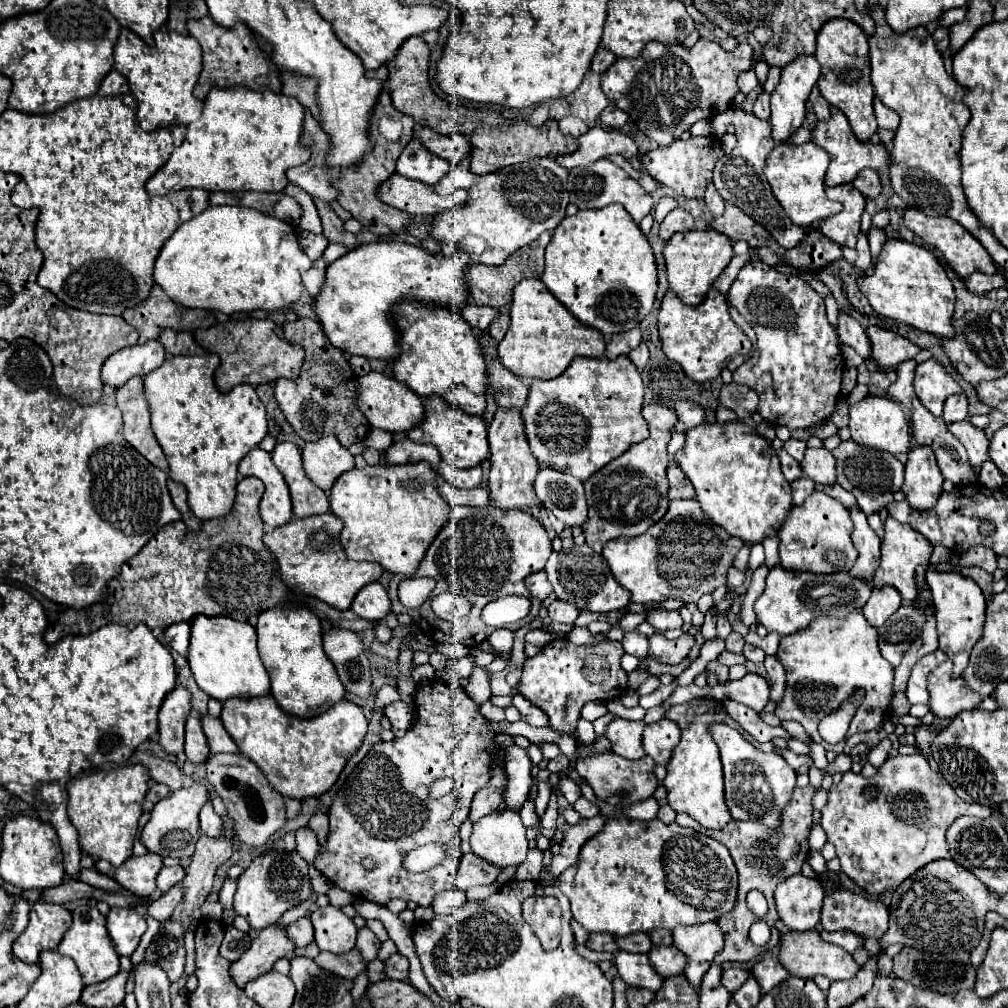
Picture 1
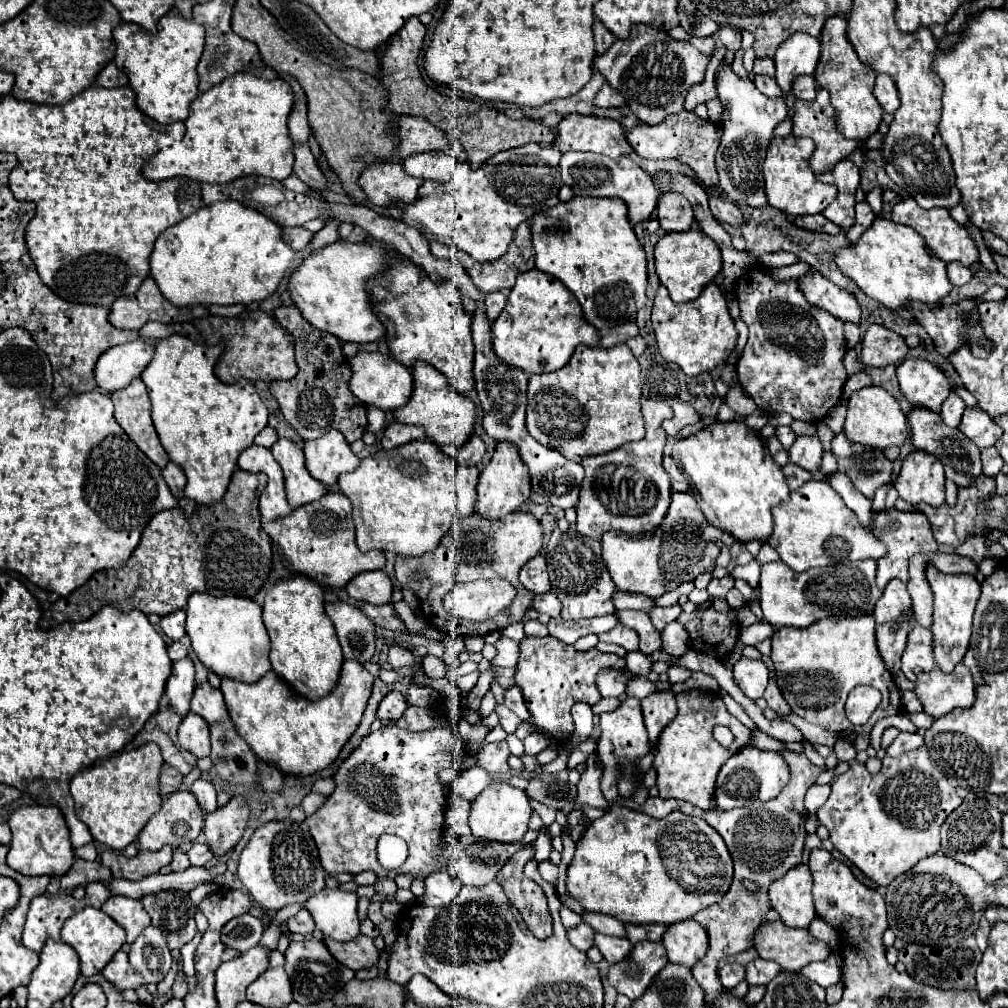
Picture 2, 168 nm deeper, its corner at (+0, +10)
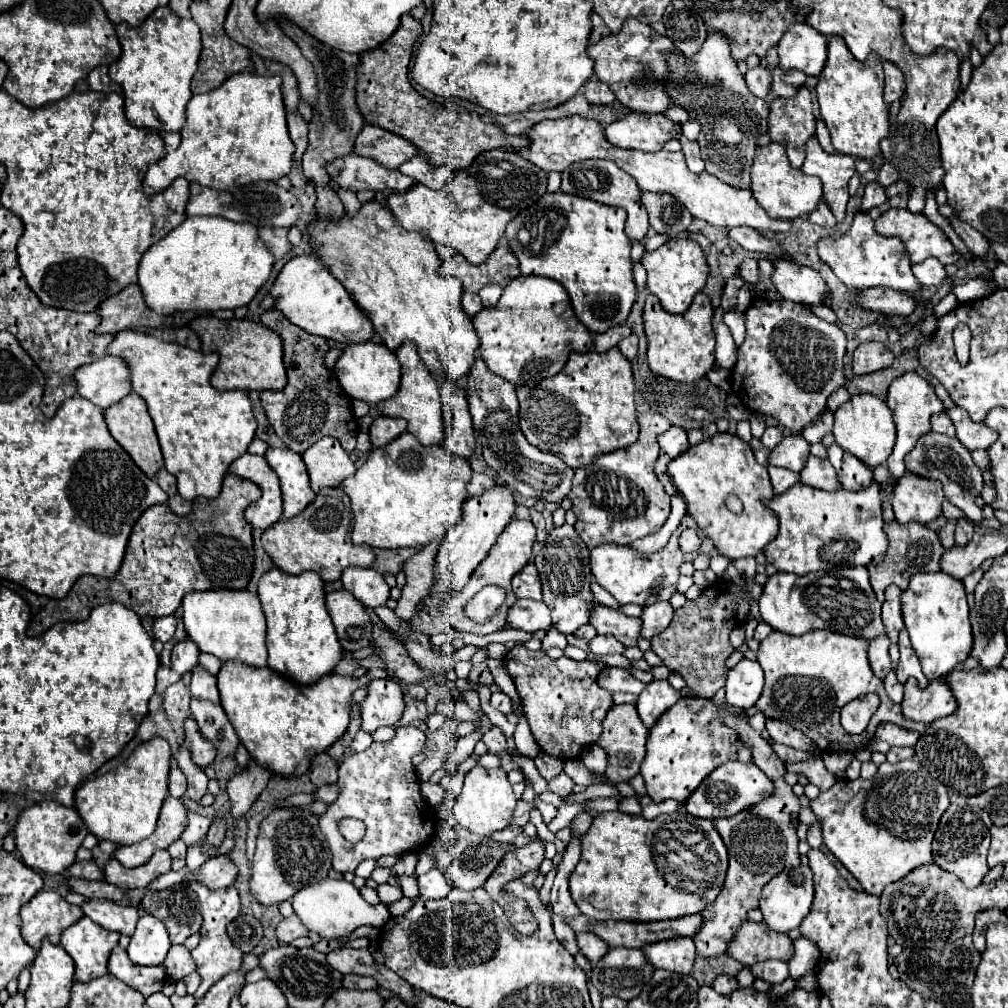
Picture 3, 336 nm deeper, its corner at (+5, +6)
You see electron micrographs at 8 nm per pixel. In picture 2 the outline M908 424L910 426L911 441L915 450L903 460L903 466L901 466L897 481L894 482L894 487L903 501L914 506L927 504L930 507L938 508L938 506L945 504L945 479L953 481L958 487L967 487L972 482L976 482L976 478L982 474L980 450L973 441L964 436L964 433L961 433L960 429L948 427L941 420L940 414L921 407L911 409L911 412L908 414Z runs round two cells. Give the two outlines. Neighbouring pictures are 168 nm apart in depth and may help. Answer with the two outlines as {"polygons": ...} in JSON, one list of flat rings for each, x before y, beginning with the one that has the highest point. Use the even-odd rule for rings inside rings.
{"polygons":[[[921,407,911,409,908,414,908,424,915,450,924,451,924,453,929,453,938,459,943,465,946,479,953,481,958,487,967,487,972,482,976,482,976,478,982,474,980,450,973,441,961,433,960,429,948,427,941,420,940,414]],[[914,450,903,460,894,487,899,497,914,506,927,504,938,508,945,504,945,472,938,459]]]}

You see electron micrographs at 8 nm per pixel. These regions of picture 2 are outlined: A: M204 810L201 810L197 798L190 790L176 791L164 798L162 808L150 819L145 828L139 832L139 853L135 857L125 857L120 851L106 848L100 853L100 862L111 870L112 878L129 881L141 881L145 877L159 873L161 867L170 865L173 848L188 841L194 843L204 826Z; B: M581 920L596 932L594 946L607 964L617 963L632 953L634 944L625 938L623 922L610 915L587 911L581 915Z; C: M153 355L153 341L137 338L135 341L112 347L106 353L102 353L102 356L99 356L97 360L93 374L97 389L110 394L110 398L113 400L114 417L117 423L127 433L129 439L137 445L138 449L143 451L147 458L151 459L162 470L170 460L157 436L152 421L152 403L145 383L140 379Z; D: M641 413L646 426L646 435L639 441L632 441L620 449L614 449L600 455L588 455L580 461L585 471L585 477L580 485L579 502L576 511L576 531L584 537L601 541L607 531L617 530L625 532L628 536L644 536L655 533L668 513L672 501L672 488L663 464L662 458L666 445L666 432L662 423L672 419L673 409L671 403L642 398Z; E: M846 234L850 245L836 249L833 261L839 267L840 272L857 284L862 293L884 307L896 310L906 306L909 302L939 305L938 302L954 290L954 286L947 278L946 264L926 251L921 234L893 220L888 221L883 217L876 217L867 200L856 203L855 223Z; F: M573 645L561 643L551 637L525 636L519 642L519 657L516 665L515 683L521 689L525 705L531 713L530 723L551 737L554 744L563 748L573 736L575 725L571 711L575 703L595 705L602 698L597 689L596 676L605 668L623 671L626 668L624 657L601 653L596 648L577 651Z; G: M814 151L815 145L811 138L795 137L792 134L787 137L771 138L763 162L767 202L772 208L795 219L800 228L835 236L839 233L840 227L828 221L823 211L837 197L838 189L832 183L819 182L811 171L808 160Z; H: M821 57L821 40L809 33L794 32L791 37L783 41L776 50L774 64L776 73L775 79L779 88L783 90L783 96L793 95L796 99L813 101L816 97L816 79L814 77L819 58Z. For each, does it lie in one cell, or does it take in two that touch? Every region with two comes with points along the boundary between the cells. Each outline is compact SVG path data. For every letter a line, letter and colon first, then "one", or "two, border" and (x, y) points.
A: two, border (172, 848), (169, 845), (163, 845), (156, 850), (140, 852)
B: two, border (596, 932), (622, 936), (624, 938)
C: two, border (139, 378), (135, 377), (126, 386), (110, 394)
D: one
E: two, border (876, 217), (857, 239), (850, 244)
F: one
G: two, border (822, 214), (820, 212), (807, 214), (798, 216), (795, 219)
H: two, border (813, 74), (802, 73), (798, 75), (792, 81), (790, 94)

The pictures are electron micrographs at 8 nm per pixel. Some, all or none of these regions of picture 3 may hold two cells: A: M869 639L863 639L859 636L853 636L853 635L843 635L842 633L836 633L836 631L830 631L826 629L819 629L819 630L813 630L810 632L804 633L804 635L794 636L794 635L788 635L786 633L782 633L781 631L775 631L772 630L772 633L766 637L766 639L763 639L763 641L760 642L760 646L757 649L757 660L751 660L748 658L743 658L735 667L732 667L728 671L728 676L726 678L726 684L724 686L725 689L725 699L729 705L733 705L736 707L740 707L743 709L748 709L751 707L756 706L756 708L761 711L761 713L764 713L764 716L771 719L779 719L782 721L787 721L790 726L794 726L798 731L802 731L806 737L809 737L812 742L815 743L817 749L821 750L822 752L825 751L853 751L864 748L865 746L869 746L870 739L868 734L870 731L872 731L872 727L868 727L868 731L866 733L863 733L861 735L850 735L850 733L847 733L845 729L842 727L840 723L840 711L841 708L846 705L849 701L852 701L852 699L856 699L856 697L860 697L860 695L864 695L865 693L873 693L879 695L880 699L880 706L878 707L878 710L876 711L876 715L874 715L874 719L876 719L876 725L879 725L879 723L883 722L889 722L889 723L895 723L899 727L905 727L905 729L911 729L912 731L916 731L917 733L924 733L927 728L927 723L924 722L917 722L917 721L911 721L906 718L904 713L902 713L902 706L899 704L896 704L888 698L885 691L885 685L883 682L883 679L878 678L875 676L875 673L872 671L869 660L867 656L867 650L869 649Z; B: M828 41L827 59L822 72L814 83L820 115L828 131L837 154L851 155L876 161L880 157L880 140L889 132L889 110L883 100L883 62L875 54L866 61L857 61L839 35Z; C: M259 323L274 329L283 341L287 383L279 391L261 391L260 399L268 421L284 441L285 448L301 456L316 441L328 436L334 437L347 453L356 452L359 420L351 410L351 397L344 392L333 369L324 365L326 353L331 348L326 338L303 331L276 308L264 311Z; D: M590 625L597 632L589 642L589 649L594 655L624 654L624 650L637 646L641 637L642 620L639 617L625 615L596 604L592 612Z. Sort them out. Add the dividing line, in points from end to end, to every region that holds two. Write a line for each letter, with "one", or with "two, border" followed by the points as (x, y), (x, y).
A: two, border (757, 660), (764, 673), (764, 683), (761, 694), (755, 702), (756, 705)
B: one
C: one
D: two, border (597, 634), (613, 635), (626, 648)

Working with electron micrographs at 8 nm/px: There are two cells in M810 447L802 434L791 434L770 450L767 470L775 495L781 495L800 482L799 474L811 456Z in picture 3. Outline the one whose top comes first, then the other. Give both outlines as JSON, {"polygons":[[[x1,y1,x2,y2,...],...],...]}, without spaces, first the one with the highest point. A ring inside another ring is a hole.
{"polygons":[[[791,434,770,450,769,466,781,467,801,473,808,462,811,444,803,439,802,434]],[[767,466,775,495,788,491,792,485,800,482,799,473,775,466]]]}

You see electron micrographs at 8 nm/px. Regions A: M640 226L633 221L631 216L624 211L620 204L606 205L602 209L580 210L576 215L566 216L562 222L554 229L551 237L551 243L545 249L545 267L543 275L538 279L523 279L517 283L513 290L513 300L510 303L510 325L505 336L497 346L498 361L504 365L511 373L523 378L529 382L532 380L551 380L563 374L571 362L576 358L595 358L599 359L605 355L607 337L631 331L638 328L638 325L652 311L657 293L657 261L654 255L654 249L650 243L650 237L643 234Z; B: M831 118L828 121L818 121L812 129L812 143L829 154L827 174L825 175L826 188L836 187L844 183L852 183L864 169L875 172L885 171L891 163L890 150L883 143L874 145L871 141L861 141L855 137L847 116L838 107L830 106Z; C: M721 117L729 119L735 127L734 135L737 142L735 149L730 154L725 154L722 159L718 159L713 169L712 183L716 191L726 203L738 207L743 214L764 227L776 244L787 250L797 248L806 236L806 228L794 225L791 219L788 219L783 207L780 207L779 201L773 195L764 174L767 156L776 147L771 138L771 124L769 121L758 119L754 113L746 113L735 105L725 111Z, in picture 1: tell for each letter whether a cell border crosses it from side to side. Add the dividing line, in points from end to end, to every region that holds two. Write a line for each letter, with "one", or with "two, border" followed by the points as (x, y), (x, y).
A: two, border (539, 278), (546, 288), (576, 318), (586, 325), (594, 327), (606, 337)
B: one
C: one

